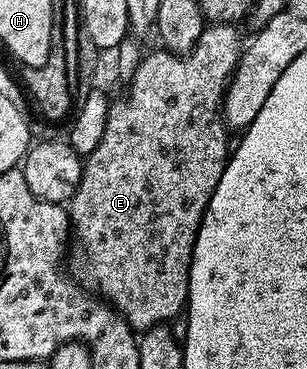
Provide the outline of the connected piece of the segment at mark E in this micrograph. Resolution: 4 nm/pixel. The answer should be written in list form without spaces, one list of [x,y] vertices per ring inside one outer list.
[[[209,23],[205,27],[202,38],[198,38],[198,42],[186,56],[176,56],[172,52],[163,50],[152,53],[149,51],[135,71],[133,80],[126,85],[128,96],[122,97],[121,100],[113,99],[109,103],[106,134],[102,134],[102,142],[98,142],[98,146],[94,146],[94,150],[83,161],[82,178],[70,201],[70,224],[74,229],[75,243],[76,240],[80,243],[80,249],[76,252],[76,264],[80,267],[78,280],[85,289],[99,293],[121,316],[126,318],[126,322],[133,330],[147,330],[156,325],[167,325],[185,311],[188,303],[188,275],[192,265],[194,242],[200,223],[204,221],[204,211],[208,209],[210,198],[222,178],[230,155],[230,143],[228,144],[230,129],[224,122],[222,105],[224,91],[228,89],[228,83],[232,80],[232,71],[240,61],[242,40],[240,44],[238,29],[236,24]]]

